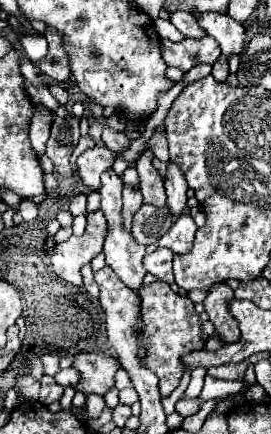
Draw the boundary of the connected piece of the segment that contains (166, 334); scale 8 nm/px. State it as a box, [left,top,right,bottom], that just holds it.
[140,281,204,397]

